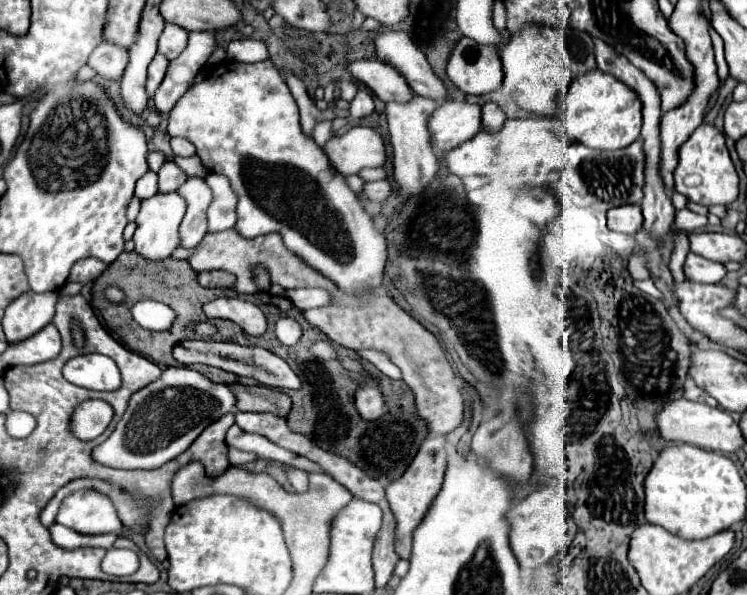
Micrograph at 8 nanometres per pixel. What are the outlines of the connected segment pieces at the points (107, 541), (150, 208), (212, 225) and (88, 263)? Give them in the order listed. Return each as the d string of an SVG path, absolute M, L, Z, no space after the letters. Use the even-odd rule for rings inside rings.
M51 525L49 527L51 539L55 541L57 547L61 549L79 549L79 547L105 547L109 549L113 545L113 541L117 539L115 535L81 535L65 525Z
M173 191L173 193L155 193L149 199L141 201L141 211L135 219L137 223L137 231L133 235L135 241L135 251L147 259L159 261L159 259L167 259L175 247L179 247L179 223L185 215L185 199Z
M209 173L205 177L205 181L213 191L213 201L207 209L209 231L225 231L235 225L237 197L235 197L233 189L229 187L229 179L225 179L225 175Z
M85 257L85 259L81 259L81 261L77 261L73 265L71 275L69 275L69 281L77 281L81 285L93 283L105 269L107 269L107 263L101 263L101 259Z

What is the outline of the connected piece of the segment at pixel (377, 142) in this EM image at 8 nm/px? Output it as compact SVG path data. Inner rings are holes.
M353 127L345 135L333 135L323 149L331 165L345 177L387 163L385 143L371 127Z

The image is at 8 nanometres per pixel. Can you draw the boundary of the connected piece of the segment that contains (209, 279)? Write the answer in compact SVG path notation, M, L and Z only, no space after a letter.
M201 271L199 273L199 283L203 287L231 287L233 285L233 275L227 271Z

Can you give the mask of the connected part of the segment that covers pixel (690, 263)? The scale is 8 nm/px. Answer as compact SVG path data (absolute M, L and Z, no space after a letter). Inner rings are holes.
M689 253L687 255L685 265L683 265L683 271L685 271L685 277L689 281L695 281L695 283L717 283L727 273L721 263L709 261L709 259L699 257L695 253Z

